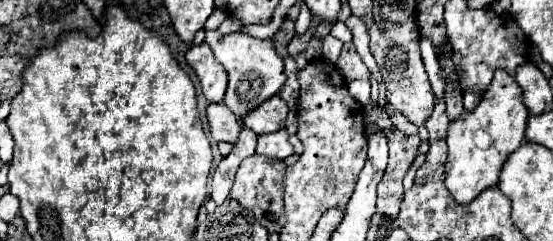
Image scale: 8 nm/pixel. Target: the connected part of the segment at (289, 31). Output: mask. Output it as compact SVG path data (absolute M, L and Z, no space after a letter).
M285 16L280 29L272 38L272 42L273 44L276 44L276 50L278 50L278 54L280 54L282 58L288 54L288 52L286 52L286 46L288 46L288 42L290 42L295 35L294 22L291 21L288 16Z

